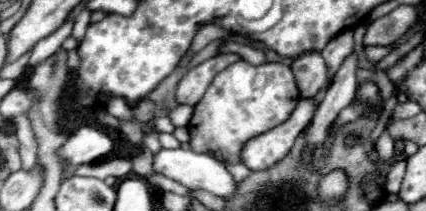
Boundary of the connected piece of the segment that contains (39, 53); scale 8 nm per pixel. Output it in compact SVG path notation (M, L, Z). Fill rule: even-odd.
M67 20L67 22L63 22L51 36L39 40L39 42L35 44L35 48L33 48L31 58L29 58L29 68L33 68L35 64L39 64L39 62L45 60L47 56L51 56L51 54L63 44L63 40L65 40L67 36L71 36L71 30L73 30L73 20Z

